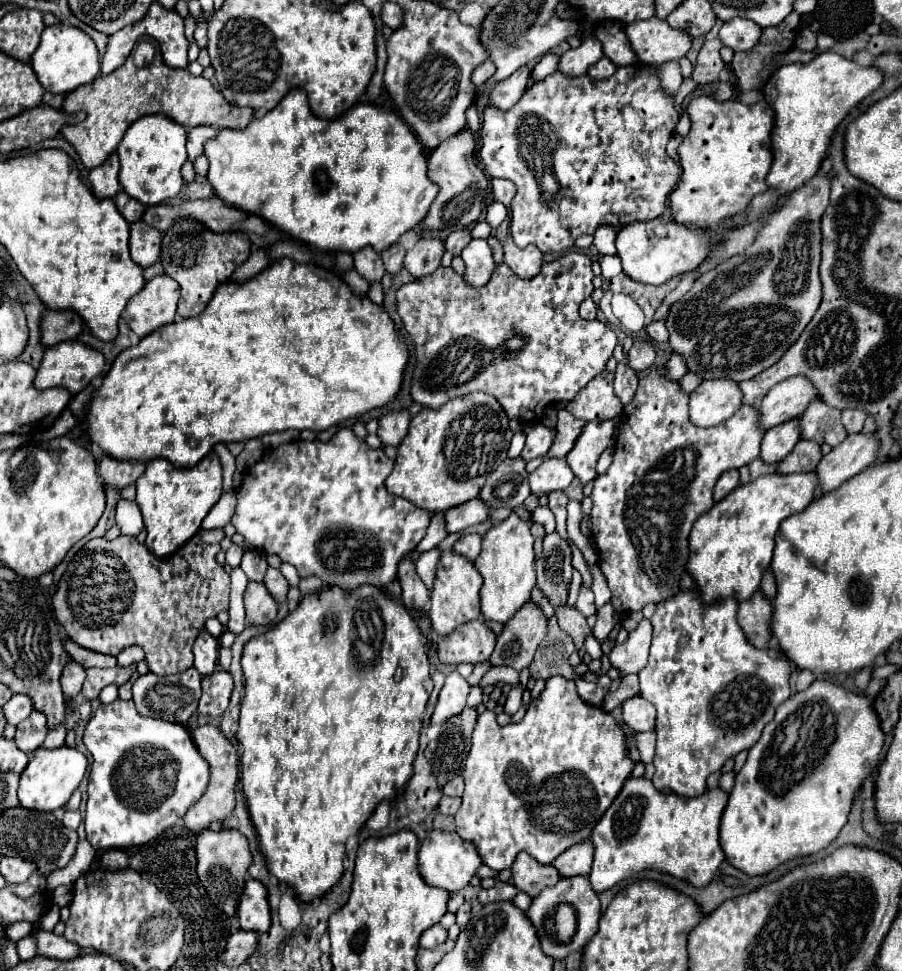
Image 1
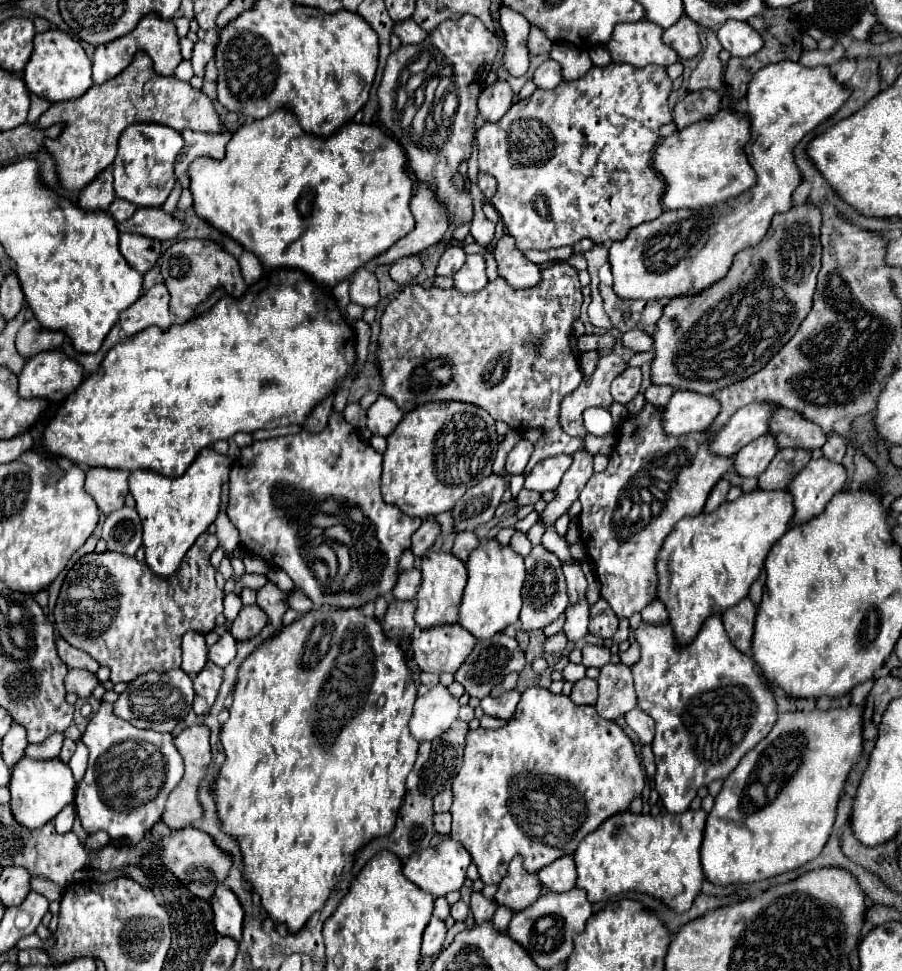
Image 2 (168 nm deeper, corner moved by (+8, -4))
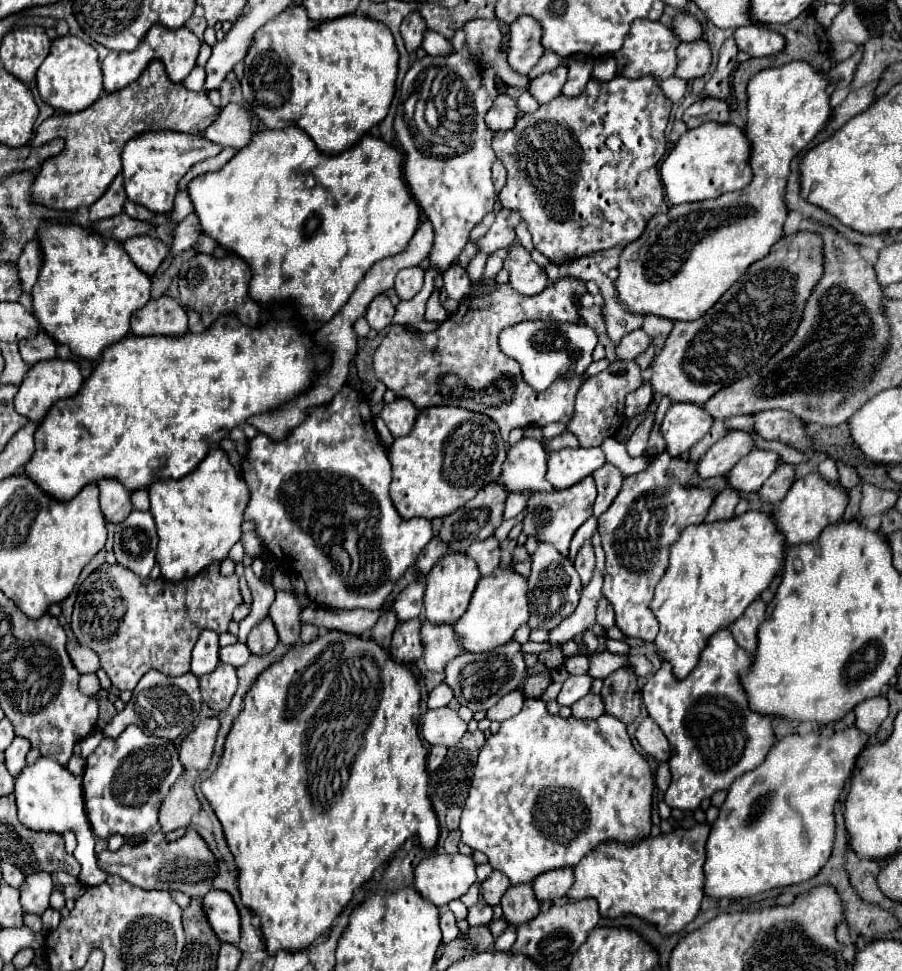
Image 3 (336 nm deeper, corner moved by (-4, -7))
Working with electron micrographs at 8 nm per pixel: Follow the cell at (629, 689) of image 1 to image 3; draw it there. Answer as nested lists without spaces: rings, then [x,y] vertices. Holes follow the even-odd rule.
[[[623,666],[603,680],[601,690],[605,712],[629,724],[641,714],[641,692],[637,686],[637,676],[631,668]]]

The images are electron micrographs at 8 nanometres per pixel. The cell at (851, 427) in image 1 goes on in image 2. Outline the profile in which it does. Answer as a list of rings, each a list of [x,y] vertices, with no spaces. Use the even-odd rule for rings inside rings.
[[[833,435],[827,439],[827,443],[821,447],[823,449],[823,457],[833,461],[833,463],[841,463],[843,455],[845,455],[845,437]]]

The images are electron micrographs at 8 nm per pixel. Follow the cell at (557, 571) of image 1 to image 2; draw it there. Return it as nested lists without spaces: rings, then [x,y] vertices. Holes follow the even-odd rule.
[[[537,545],[531,549],[531,553],[525,557],[525,567],[527,567],[527,577],[521,589],[521,599],[523,599],[523,609],[521,609],[521,631],[535,631],[543,629],[551,621],[555,621],[569,605],[567,589],[565,589],[565,577],[561,571],[561,561],[557,555],[545,551],[545,547]]]

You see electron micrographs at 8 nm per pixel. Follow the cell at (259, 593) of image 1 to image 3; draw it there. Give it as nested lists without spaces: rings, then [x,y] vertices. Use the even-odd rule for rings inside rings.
[[[269,616],[263,622],[259,622],[247,636],[247,646],[253,654],[267,654],[275,648],[277,642],[279,642],[277,630]]]

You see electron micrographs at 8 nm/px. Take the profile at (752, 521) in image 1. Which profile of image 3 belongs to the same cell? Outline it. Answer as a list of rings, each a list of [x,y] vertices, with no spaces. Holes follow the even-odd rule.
[[[755,510],[713,524],[703,522],[701,526],[689,526],[685,532],[681,532],[681,538],[669,550],[667,572],[657,584],[651,602],[651,610],[659,620],[655,646],[659,650],[659,656],[671,662],[673,674],[677,678],[685,678],[697,666],[699,654],[707,646],[707,640],[717,630],[731,626],[745,612],[745,608],[753,600],[757,600],[759,594],[771,584],[777,570],[781,568],[783,550],[785,538],[781,538],[781,530],[777,530],[775,516]]]

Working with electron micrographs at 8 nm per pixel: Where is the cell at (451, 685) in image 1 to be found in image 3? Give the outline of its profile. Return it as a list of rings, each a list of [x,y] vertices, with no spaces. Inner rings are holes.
[[[449,706],[429,710],[421,726],[421,734],[431,746],[445,746],[445,748],[455,746],[465,732],[467,732],[467,722],[463,722],[457,710]]]

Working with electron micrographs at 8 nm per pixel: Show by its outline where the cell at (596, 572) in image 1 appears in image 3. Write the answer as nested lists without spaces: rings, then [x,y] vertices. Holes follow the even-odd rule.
[[[593,476],[583,478],[581,482],[573,484],[567,490],[555,490],[553,494],[545,492],[535,492],[533,498],[527,504],[527,512],[523,518],[523,532],[527,536],[537,536],[543,542],[553,544],[561,554],[569,554],[569,542],[575,530],[593,514],[593,500],[597,496]],[[545,510],[549,512],[549,520],[545,520]]]

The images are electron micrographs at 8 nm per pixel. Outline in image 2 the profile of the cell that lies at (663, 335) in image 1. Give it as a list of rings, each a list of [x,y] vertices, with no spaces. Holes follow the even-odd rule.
[[[639,329],[623,333],[621,343],[633,351],[651,351],[653,349],[653,339],[645,331],[639,331]]]

